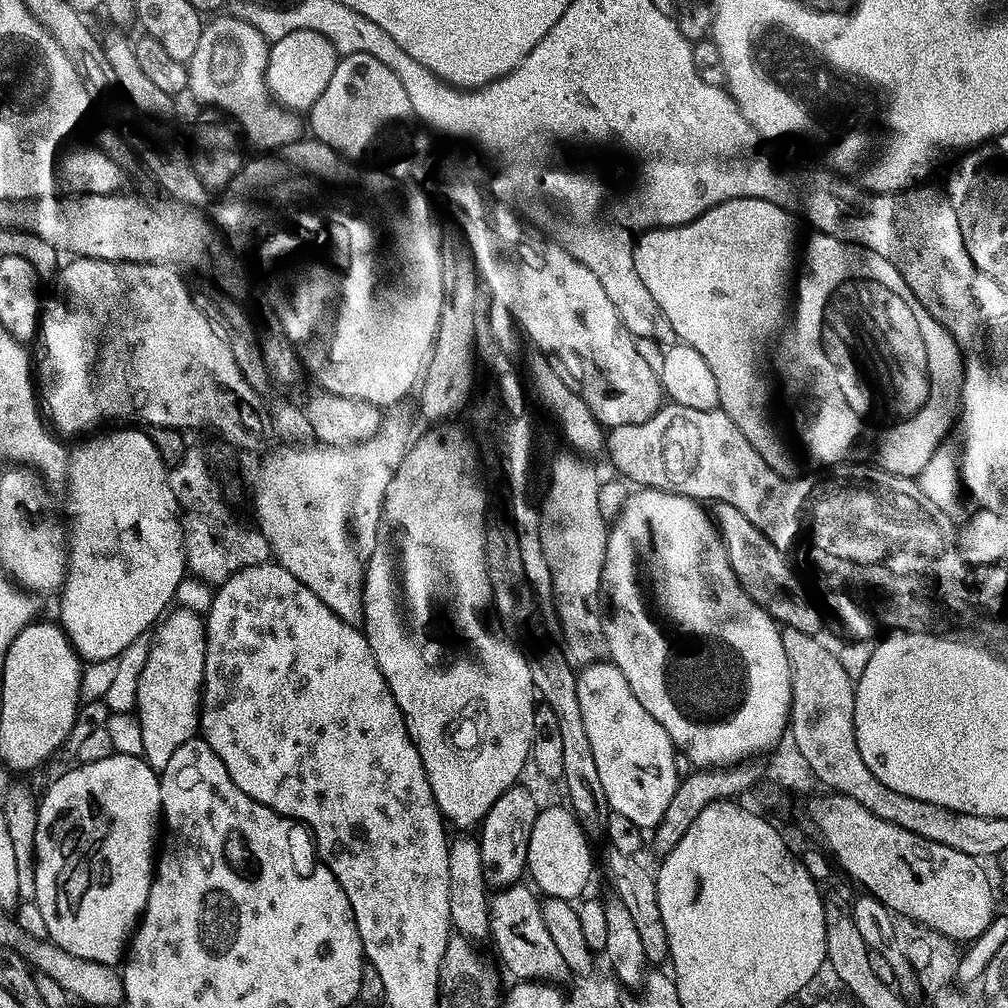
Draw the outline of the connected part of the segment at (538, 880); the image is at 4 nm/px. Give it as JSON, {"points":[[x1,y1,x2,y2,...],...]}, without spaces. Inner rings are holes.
{"points":[[541,807,537,811,528,839,526,872,529,877,532,875,531,883,537,889,540,887,545,897,575,901,587,893,584,891,592,880,592,850,584,836,586,837,585,829,577,820,575,812,567,807]]}

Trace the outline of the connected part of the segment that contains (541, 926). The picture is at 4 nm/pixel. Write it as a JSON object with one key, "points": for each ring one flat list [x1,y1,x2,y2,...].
{"points":[[517,882,507,885,491,897,488,913,490,914,490,941,496,947,504,968,513,977,513,981,539,980,541,982,560,982,569,979,570,973,558,946,554,946,554,938,550,938,550,930,546,930,546,922,542,922,540,903,532,894,533,889,527,883]]}

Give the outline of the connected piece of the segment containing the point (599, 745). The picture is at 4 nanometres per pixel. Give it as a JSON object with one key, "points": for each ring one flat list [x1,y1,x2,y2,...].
{"points":[[593,662,579,669,576,705,590,742,594,766,598,766,602,790,606,790,609,809,630,818,642,830,655,828,666,806,670,806,678,783,674,768,678,752,666,730,646,714,622,670,611,662]]}

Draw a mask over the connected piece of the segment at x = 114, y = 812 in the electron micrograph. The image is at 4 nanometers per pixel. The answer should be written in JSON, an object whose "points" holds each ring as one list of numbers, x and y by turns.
{"points":[[113,754,102,758,98,762,89,764,77,763,76,768,64,772,38,800,36,810,36,908,40,911,40,920,44,923,47,939,57,944,62,950,74,954,78,958,86,958,90,962,99,964,119,965,122,953,129,943,130,937,144,914,144,907,150,894,152,877,154,875,154,853,158,848,158,836,156,840,156,827,162,824,160,810,160,777,157,772,146,763,143,756,122,756]]}

